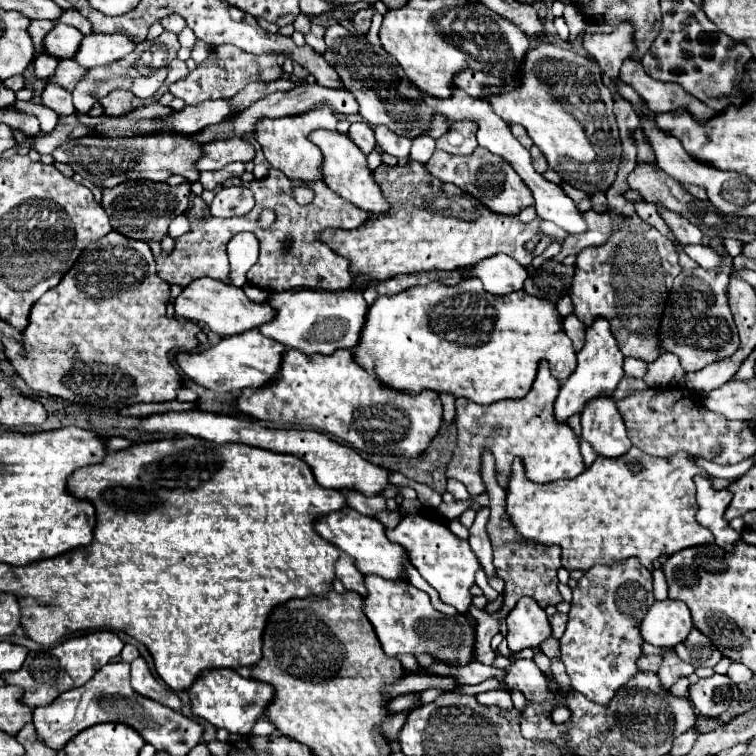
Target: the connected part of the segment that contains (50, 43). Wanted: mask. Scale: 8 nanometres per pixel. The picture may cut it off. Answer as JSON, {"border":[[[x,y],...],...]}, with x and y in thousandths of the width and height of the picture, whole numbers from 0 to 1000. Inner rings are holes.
{"border":[[[73,30],[70,41],[60,49],[60,65],[65,73],[78,78],[94,78],[107,60],[107,49],[110,44],[104,38],[86,30]]]}

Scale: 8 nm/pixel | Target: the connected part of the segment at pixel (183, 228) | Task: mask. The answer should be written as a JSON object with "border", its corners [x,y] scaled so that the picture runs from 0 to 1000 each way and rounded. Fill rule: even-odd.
{"border":[[[245,284],[231,287],[229,295],[226,295],[226,300],[224,300],[224,311],[226,311],[229,316],[234,316],[234,313],[250,308],[250,306],[253,306],[253,298],[250,298],[250,290],[247,290]]]}

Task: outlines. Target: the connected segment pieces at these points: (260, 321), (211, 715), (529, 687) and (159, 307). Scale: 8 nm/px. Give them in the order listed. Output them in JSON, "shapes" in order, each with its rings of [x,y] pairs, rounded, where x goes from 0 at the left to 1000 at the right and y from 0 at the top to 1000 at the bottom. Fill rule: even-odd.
{"shapes":[[[[269,366],[269,369],[258,369],[253,377],[247,377],[242,382],[242,388],[234,393],[231,398],[231,414],[242,422],[255,422],[255,425],[266,425],[271,430],[276,430],[279,438],[303,446],[303,443],[316,443],[324,440],[329,435],[345,433],[356,425],[361,425],[364,419],[364,409],[348,398],[345,403],[332,398],[319,380],[311,377],[298,377],[292,372]]],[[[276,885],[276,890],[266,890],[258,906],[250,909],[250,925],[258,948],[266,948],[279,959],[295,962],[306,970],[306,962],[308,967],[316,967],[316,959],[327,962],[351,946],[351,938],[361,925],[361,909],[356,903],[324,898],[308,885]]],[[[679,872],[668,885],[668,903],[673,911],[687,911],[702,927],[731,927],[724,911],[724,898],[705,877],[705,872]]],[[[147,306],[142,329],[112,329],[104,345],[91,356],[73,382],[65,382],[41,409],[38,430],[30,438],[30,454],[7,456],[7,470],[25,499],[46,517],[65,520],[97,533],[112,530],[126,538],[152,538],[179,533],[213,533],[234,528],[234,515],[242,512],[242,499],[224,478],[224,464],[253,464],[263,456],[263,430],[224,422],[224,374],[213,372],[205,356],[205,343],[192,319],[176,319]],[[33,464],[36,470],[25,470]]]]}

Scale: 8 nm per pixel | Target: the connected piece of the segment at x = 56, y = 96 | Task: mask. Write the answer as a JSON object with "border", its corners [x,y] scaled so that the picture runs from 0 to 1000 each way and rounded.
{"border":[[[65,110],[54,128],[57,128],[57,139],[62,139],[65,144],[70,144],[78,152],[94,152],[94,149],[99,149],[94,120],[83,118],[81,112]]]}

